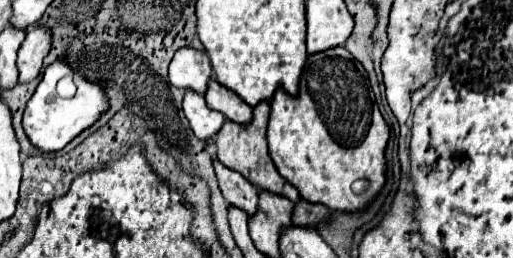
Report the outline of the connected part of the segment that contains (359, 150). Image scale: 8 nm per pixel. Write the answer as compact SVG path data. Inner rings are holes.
M343 46L335 50L325 50L323 54L313 54L307 60L307 66L301 76L299 96L293 98L283 90L271 100L271 118L267 128L269 152L279 170L279 174L299 190L301 198L307 202L323 204L333 212L361 212L379 196L385 186L385 148L389 140L389 126L385 124L373 90L369 86L369 78L365 68L351 56L351 52ZM357 180L365 180L367 186L361 192L353 190Z

